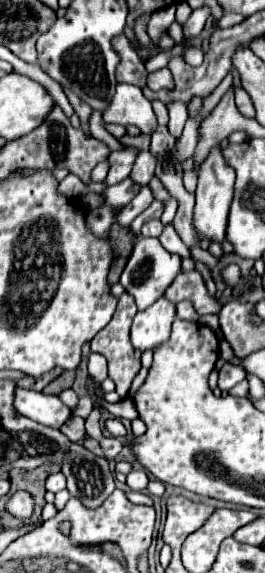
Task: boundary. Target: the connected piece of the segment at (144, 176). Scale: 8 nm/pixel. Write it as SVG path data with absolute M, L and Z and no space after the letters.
M139 151L139 157L137 157L137 161L133 165L133 171L131 171L131 181L139 187L147 185L153 177L155 165L157 165L157 159L149 151Z

